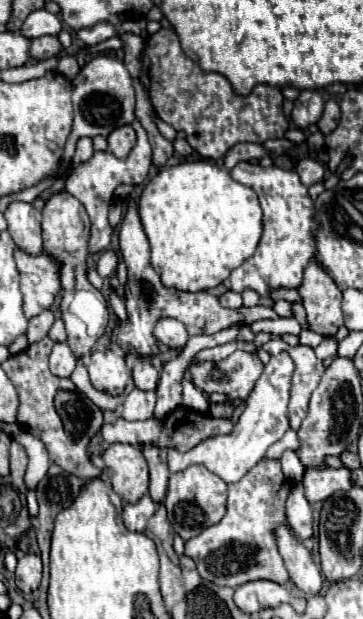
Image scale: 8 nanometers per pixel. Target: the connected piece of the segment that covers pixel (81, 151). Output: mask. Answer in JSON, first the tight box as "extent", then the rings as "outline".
{"extent":[72,138,94,168],"outline":[[[90,138],[78,140],[78,144],[76,144],[76,154],[74,154],[74,158],[72,158],[72,168],[74,168],[76,164],[82,164],[82,162],[90,160],[92,154],[94,154],[94,150],[92,150],[92,140],[90,140]]]}

